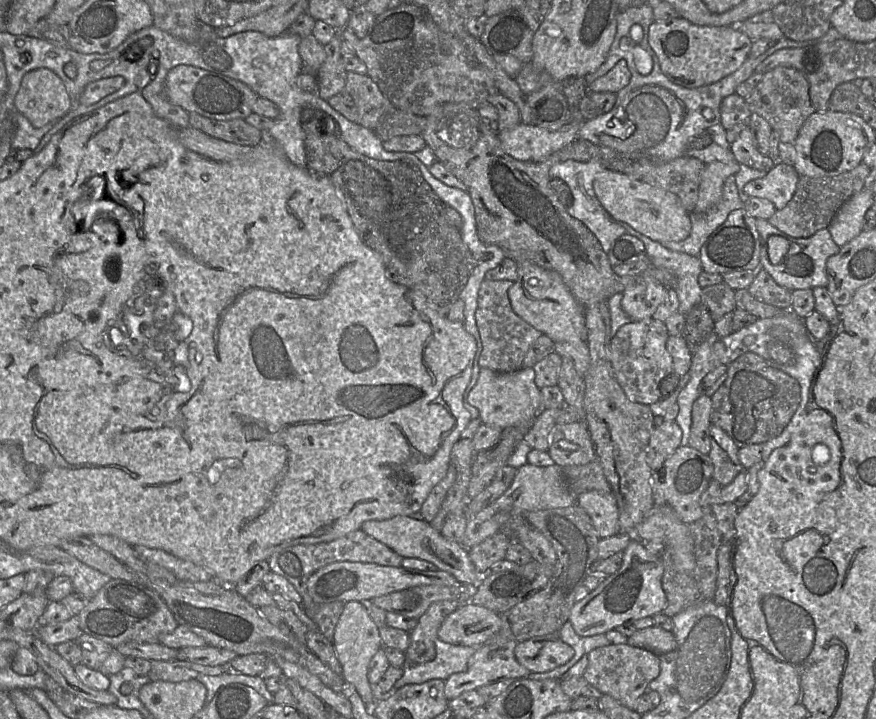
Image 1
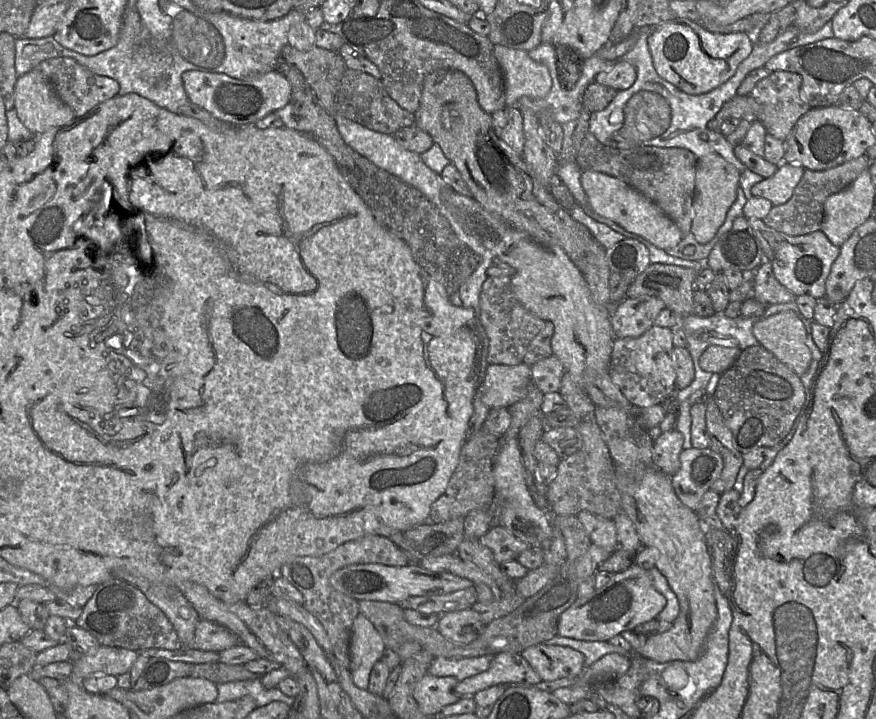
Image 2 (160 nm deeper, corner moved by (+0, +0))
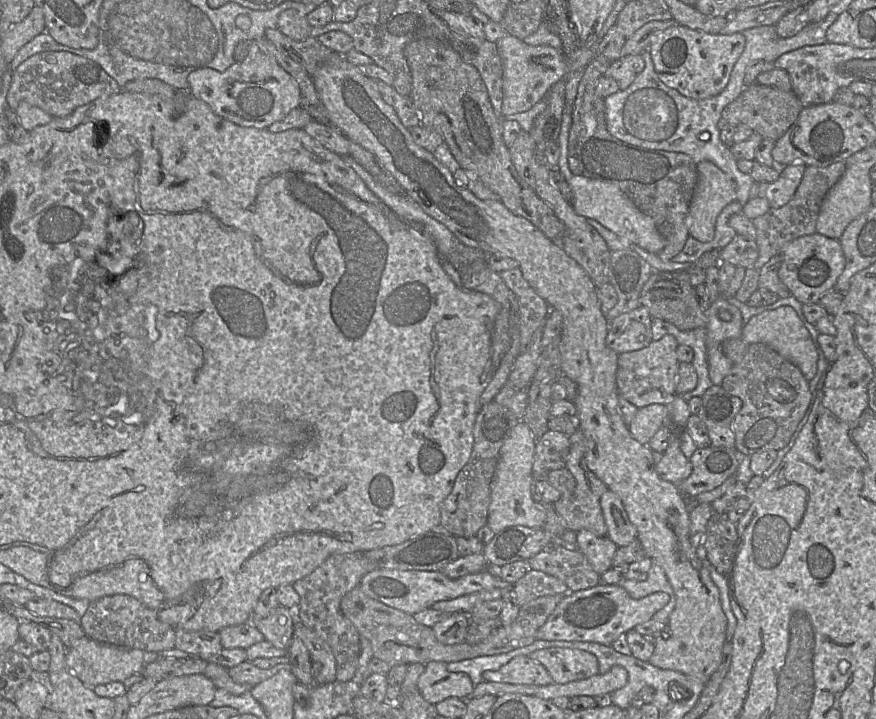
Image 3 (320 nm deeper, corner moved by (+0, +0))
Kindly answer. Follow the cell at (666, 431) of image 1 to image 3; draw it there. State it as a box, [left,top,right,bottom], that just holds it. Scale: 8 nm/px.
[656,440,692,486]

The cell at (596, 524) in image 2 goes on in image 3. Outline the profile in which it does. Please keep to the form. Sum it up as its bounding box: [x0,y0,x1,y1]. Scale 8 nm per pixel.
[576,529,618,576]

